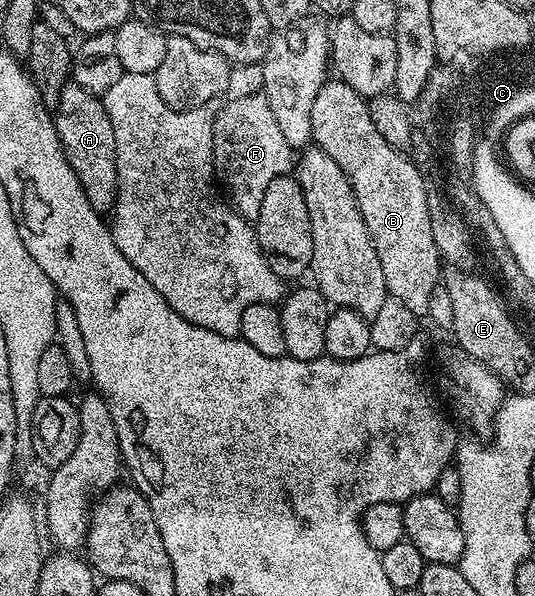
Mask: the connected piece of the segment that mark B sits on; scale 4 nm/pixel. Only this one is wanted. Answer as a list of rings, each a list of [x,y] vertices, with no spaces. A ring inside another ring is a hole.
[[[338,77],[328,78],[317,93],[311,138],[314,146],[329,153],[341,165],[345,177],[349,177],[385,273],[388,296],[401,301],[416,317],[426,316],[429,297],[441,283],[441,261],[435,255],[426,208],[422,206],[429,198],[424,172],[404,152],[381,137],[370,117],[368,100]]]

